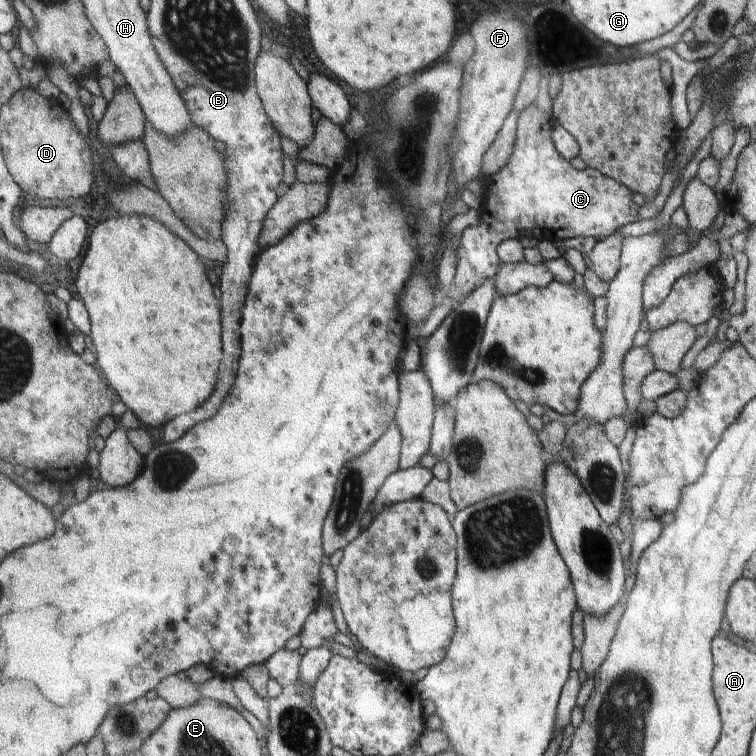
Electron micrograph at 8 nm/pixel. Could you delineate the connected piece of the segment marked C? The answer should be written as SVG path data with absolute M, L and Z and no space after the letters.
M535 103L520 112L513 154L499 172L491 175L485 192L493 203L479 210L482 222L467 227L460 238L454 284L464 295L469 296L500 272L497 248L504 239L526 236L553 241L567 234L593 236L600 241L640 220L640 206L635 204L633 192L626 184L593 167L579 170L561 156L552 136L556 124L552 112L544 112Z

